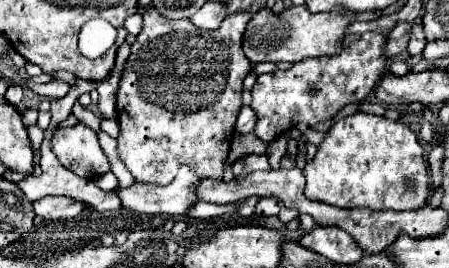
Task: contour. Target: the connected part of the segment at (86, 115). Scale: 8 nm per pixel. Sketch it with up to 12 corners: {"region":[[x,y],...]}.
{"region":[[75,102],[72,113],[81,123],[99,131],[101,119]]}

